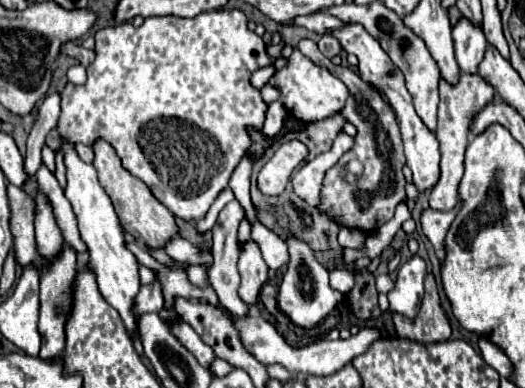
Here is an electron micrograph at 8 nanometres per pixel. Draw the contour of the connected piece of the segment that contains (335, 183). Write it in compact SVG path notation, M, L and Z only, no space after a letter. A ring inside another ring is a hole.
M311 39L299 41L299 51L307 59L311 59L315 65L327 69L331 75L335 75L337 79L341 79L347 85L349 99L347 99L347 105L343 107L341 115L345 117L347 123L357 127L353 149L347 151L325 173L323 187L321 187L319 211L323 211L323 215L327 215L333 223L337 223L341 227L359 229L365 233L375 233L383 223L387 223L393 217L395 207L401 201L407 201L405 177L401 171L405 165L405 155L403 155L403 143L399 137L399 125L397 125L395 113L389 107L389 103L383 101L383 97L369 83L365 83L359 77L357 71L353 71L349 67L333 65L329 59L325 59L325 55L317 49L317 43L313 43ZM353 159L363 163L363 173L349 181L345 169L347 169L347 163Z

